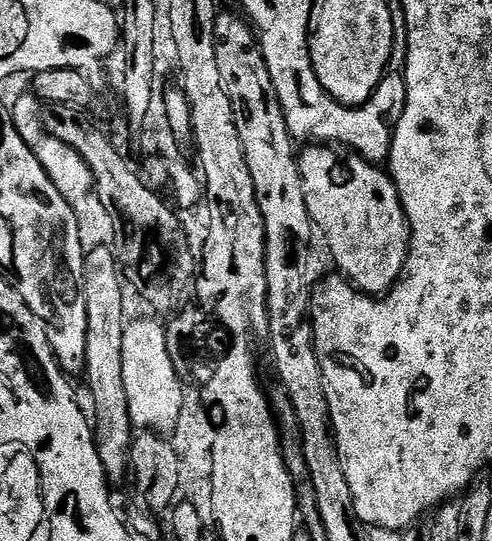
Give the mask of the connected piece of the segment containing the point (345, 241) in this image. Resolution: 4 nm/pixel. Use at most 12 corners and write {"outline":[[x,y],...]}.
{"outline":[[313,142],[297,169],[336,271],[382,297],[409,256],[393,178]]}

